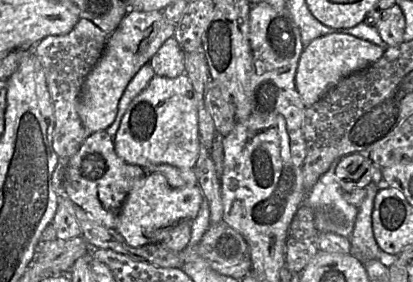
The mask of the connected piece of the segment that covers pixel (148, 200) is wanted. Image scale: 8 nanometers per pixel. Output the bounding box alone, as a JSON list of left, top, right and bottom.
[116,173,204,247]

